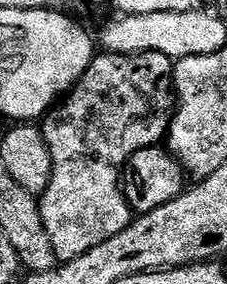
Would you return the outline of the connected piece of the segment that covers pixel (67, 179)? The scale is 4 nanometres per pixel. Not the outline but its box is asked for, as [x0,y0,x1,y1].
[39,52,175,262]

